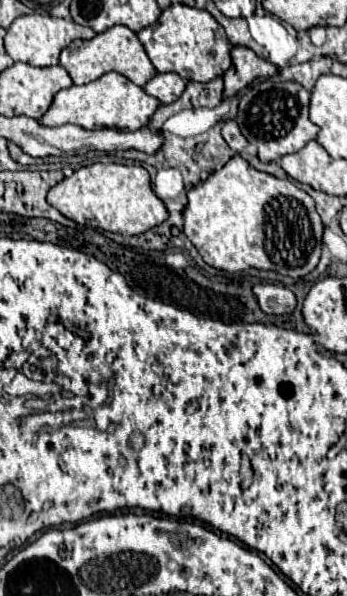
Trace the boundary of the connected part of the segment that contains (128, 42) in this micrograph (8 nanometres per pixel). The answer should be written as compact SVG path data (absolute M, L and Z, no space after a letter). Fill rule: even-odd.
M123 25L111 27L111 29L95 35L91 41L73 41L71 45L67 45L61 51L61 65L67 69L67 73L69 73L69 77L73 79L75 85L91 83L91 81L99 79L101 75L115 71L115 73L125 75L135 85L143 87L157 73L153 63L149 61L149 57L145 53L143 45L139 43L137 35Z

